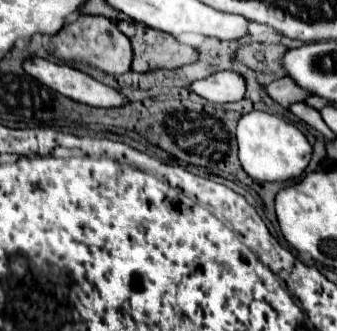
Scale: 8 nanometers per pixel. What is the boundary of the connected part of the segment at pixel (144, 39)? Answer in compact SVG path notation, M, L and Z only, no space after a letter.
M118 21L118 29L130 39L134 49L132 71L146 73L156 67L176 69L188 65L198 57L198 51L190 45L176 41L170 33L156 31L142 23L132 21Z

